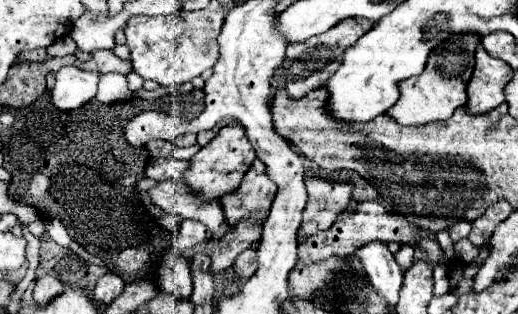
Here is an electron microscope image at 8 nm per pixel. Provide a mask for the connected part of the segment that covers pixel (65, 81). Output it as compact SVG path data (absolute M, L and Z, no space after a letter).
M65 66L55 76L57 76L57 82L51 90L53 104L59 110L75 110L87 104L97 94L97 84L101 74L95 70Z

